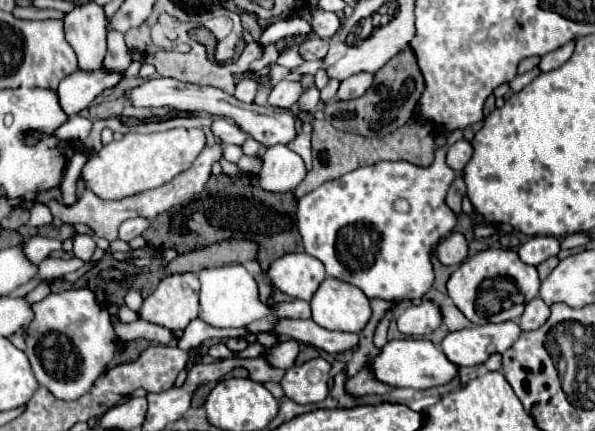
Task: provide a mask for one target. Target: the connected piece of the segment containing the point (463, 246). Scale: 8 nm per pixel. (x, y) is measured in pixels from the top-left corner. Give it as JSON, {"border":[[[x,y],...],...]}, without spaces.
{"border":[[[453,232],[453,234],[449,234],[447,238],[443,238],[443,240],[439,242],[435,254],[437,254],[437,258],[439,258],[443,264],[447,264],[447,266],[451,266],[451,264],[461,264],[461,262],[469,256],[469,244],[467,244],[467,240],[465,240],[463,234]]]}

